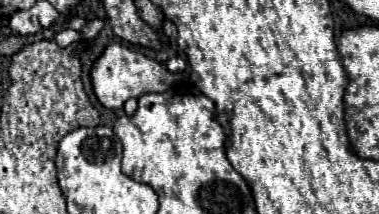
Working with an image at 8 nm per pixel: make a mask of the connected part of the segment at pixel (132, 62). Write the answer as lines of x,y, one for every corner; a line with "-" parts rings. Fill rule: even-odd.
109,43
105,51
93,61
93,67
91,67
91,85
93,85
95,97
105,109
121,109
129,97
141,97
145,93
163,93
175,81
179,81
179,75
169,73
161,63
141,53
135,53
119,43

